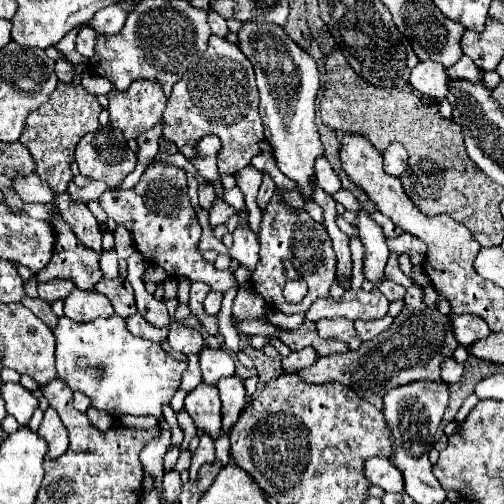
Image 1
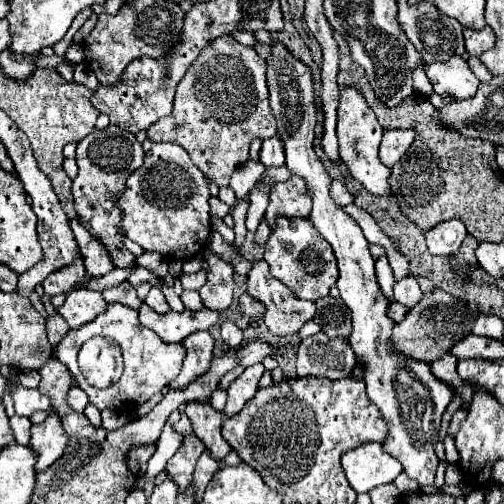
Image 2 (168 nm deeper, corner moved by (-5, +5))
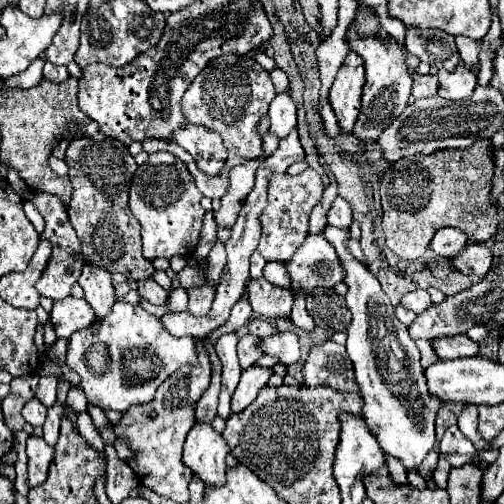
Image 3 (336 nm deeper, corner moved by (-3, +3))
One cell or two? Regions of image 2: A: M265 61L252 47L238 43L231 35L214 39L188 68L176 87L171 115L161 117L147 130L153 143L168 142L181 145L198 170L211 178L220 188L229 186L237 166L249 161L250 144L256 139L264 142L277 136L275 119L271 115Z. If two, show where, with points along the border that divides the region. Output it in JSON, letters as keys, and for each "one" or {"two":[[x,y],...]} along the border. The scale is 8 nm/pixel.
{"A":"one"}

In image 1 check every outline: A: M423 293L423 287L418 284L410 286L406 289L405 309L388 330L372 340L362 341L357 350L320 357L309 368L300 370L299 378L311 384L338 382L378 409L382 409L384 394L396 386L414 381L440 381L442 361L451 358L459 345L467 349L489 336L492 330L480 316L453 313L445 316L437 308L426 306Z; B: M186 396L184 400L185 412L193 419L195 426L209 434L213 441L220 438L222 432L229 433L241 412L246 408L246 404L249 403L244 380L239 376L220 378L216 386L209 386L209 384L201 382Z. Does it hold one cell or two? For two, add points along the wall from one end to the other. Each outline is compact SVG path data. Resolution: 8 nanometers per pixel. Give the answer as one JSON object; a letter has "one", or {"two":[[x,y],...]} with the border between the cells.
{"A":{"two":[[450,315],[452,334],[460,344]]},"B":{"two":[[216,386],[221,405],[222,431]]}}

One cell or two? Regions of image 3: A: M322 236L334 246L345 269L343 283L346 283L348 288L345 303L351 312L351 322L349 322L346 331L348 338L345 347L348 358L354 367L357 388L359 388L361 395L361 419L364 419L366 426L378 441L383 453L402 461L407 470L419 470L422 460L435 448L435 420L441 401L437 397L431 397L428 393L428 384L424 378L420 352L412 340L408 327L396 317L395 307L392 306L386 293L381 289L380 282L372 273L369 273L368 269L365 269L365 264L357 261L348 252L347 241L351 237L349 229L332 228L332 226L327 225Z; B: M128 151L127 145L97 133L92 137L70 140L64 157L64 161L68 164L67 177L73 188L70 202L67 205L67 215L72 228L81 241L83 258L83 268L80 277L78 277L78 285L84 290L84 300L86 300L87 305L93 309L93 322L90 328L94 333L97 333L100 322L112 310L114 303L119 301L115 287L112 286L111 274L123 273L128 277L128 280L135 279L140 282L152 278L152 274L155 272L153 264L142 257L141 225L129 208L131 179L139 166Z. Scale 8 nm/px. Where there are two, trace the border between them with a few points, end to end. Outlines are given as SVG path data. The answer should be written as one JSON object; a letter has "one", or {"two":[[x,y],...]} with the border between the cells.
{"A":"one","B":{"two":[[83,266],[87,263],[96,264],[110,274]]}}

